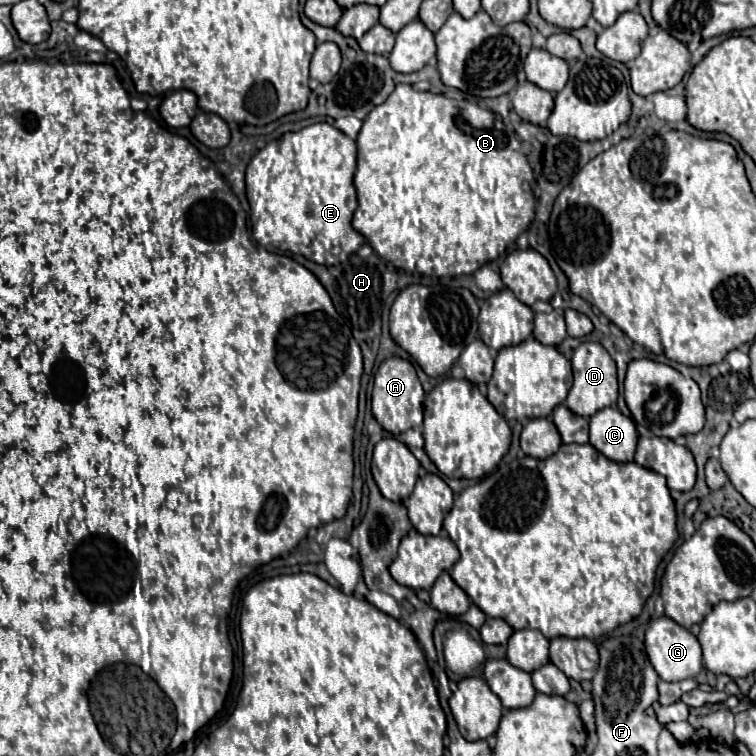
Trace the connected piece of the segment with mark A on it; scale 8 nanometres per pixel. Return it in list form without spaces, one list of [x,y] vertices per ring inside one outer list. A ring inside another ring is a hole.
[[[400,357],[386,359],[374,377],[374,389],[372,389],[372,413],[376,421],[388,433],[400,435],[412,427],[422,425],[422,403],[424,403],[424,391],[418,381],[414,365],[410,365],[410,361]]]

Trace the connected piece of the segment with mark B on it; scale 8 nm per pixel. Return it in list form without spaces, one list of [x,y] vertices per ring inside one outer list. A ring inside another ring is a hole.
[[[398,85],[392,95],[370,111],[370,115],[364,119],[364,125],[358,133],[358,167],[354,173],[354,187],[358,193],[358,209],[352,219],[352,227],[364,235],[368,245],[388,263],[392,263],[396,269],[404,271],[418,271],[420,275],[470,275],[474,267],[480,267],[488,261],[498,259],[508,245],[516,241],[516,237],[528,229],[530,221],[534,219],[534,191],[535,179],[532,177],[532,169],[528,165],[526,155],[522,153],[520,141],[516,141],[514,133],[506,133],[506,127],[502,121],[498,121],[488,109],[482,109],[478,105],[472,105],[468,101],[456,101],[446,99],[444,95],[434,95],[430,91],[416,91],[410,85]]]

